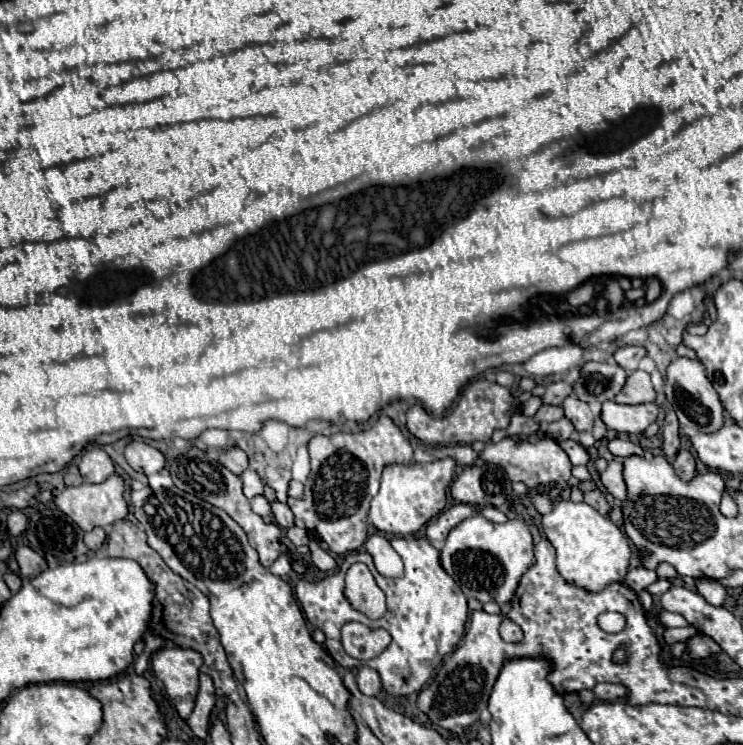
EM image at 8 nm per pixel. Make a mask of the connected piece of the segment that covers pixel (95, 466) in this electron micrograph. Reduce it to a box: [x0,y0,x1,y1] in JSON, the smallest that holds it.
[78,447,114,483]

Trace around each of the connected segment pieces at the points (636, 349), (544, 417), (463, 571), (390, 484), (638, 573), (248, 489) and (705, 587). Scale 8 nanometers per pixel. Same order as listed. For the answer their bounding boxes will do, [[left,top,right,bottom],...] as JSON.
[[614,345,646,371],[534,405,564,423],[440,515,534,605],[370,457,456,535],[624,565,656,593],[240,469,264,499],[696,579,727,607]]

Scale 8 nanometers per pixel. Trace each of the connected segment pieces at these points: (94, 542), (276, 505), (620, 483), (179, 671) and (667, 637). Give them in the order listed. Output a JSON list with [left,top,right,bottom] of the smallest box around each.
[[84,527,106,551],[272,501,294,529],[600,461,626,501],[152,647,202,719],[664,627,696,645]]

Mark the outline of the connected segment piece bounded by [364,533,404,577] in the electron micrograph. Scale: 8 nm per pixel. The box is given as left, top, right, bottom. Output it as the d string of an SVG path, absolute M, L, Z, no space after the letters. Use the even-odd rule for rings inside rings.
M380 533L370 535L364 543L366 551L374 557L376 569L384 575L384 577L402 577L402 561L398 557L398 553L392 549L392 545L388 543L386 537L382 537Z

